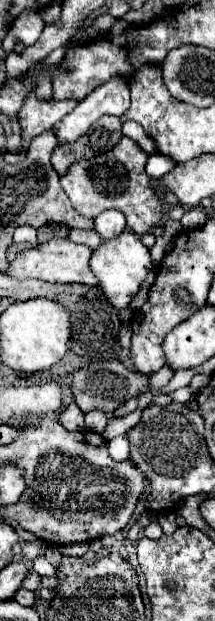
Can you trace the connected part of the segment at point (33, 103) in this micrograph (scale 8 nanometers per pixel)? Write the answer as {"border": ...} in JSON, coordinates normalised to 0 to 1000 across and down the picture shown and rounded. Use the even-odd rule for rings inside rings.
{"border":[[[158,145],[112,161],[112,171],[93,174],[84,187],[102,193],[102,238],[130,242],[149,222],[195,216],[205,209],[233,209],[279,190],[326,184],[353,174],[353,161],[279,161],[279,164],[195,164],[167,158]]]}

